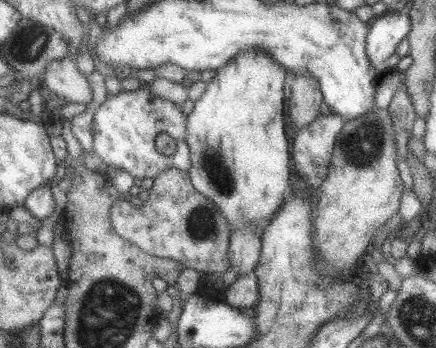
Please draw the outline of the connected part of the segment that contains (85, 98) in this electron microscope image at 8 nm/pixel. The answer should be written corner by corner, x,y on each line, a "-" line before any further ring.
68,56
49,59
44,68
42,84
67,102
87,106
92,100
92,91
87,78
79,73
75,63

